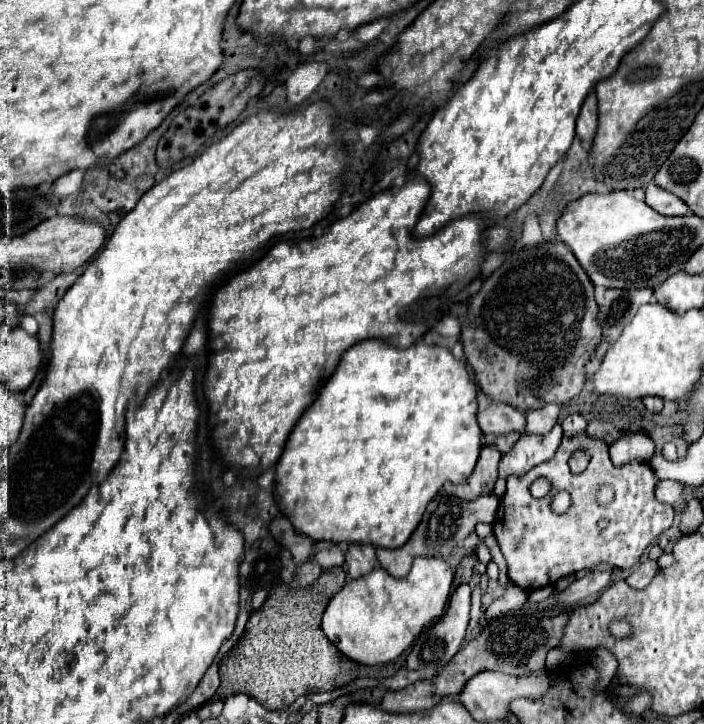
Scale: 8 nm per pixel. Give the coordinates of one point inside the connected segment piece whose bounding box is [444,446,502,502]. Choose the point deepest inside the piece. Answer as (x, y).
(482, 480)

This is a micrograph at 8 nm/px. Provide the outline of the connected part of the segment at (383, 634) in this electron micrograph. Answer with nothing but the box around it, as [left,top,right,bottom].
[322,558,454,666]

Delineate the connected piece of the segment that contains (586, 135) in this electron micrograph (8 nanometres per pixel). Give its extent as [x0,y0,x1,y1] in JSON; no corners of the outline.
[576,92,598,148]

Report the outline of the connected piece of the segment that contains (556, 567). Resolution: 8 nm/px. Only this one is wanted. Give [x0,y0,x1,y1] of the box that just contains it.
[494,432,674,590]

